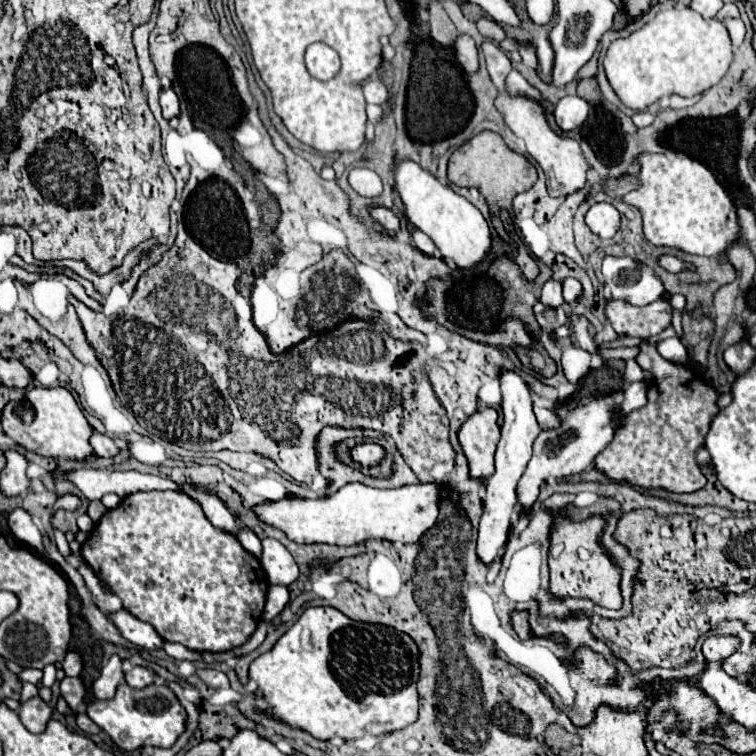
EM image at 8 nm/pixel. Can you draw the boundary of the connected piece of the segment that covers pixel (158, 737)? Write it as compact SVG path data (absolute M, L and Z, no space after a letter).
M120 684L112 700L94 700L86 704L86 714L122 750L138 750L142 746L170 748L176 742L176 738L184 732L186 722L186 712L180 706L174 692L168 686L154 686L154 684L142 690L130 688L128 684Z

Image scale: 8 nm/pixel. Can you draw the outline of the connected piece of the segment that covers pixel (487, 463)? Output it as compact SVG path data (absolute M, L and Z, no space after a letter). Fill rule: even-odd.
M486 408L472 414L460 428L460 444L470 464L474 478L488 478L494 472L494 448L500 440L500 428L496 424L496 410Z

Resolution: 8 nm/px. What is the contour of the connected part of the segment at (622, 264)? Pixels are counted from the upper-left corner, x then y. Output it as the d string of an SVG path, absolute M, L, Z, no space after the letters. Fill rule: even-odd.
M606 256L602 262L602 276L614 300L646 306L662 298L662 280L650 266L638 260Z

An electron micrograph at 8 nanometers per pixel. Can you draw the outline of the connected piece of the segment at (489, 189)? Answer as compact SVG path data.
M480 132L450 156L448 180L456 186L478 188L490 206L490 214L498 216L500 210L512 212L512 198L534 186L536 168L524 156L512 152L500 134Z

